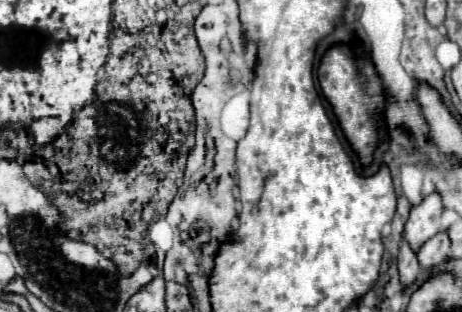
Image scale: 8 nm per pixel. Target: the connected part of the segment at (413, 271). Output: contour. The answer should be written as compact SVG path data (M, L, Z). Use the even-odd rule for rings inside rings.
M403 241L403 243L401 243L401 249L399 249L397 261L399 261L401 283L403 283L405 287L409 287L409 285L417 279L417 275L419 275L419 271L421 271L421 265L417 263L417 251L413 251L413 247L409 247L407 241Z

